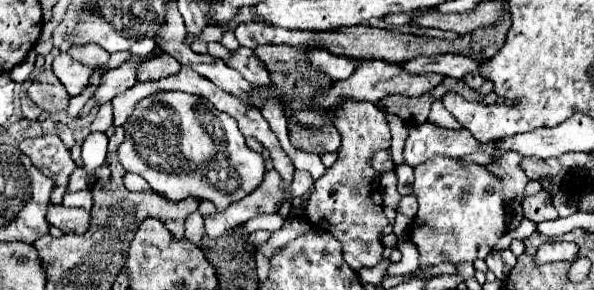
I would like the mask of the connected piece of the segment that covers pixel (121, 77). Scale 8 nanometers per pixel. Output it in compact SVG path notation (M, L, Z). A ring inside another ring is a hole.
M132 57L130 61L122 63L118 69L110 69L102 75L102 81L98 85L98 89L94 91L94 95L86 101L86 105L82 107L82 111L78 113L78 117L86 117L94 107L112 101L118 93L130 89L136 83L136 67L142 65L144 59L142 57Z

